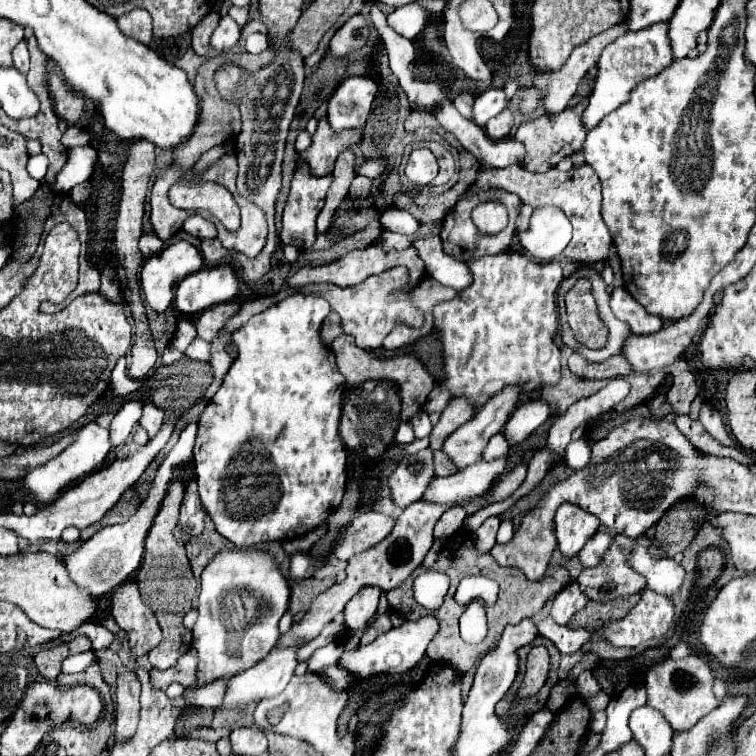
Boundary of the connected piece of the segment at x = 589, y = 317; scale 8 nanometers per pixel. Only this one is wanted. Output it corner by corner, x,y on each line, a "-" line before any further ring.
588,278
578,280
566,294
566,312
576,340
588,348
598,350
606,346
608,326
598,316
598,308
590,288
592,284

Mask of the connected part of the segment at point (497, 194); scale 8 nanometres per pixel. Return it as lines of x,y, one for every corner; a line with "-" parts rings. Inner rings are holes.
466,190
460,200
456,202
456,206
452,208
452,212
444,218
444,224
442,224
442,230
440,230
440,238
444,242
444,252
456,256
458,260
462,262
468,262
470,258
478,258
478,256
484,256
484,254
498,254
502,250
506,250
510,246
510,240
514,236
514,220
516,216
520,214
520,198
516,194
510,194
506,190
478,190
478,194
470,194
470,190
-
484,200
500,200
508,206
508,212
510,212
510,222
508,226
494,234
494,236
480,236
476,230
474,230
474,224
470,220
470,214
472,214
472,208
478,204
478,202
484,202

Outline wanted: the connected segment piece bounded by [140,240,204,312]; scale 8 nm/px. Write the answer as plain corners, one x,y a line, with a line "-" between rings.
178,240
174,244
168,244
162,252
154,254
152,258
148,258
144,262
144,268
142,268
142,274
140,274
140,282
142,282
142,292
146,296
146,302
148,306
154,310
154,312
166,312
172,302
174,302
174,290
176,290
176,284
182,282
182,278
202,270
204,262
202,262
202,256
200,252
188,244
186,240

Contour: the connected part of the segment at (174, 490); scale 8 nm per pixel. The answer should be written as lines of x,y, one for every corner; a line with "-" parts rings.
176,478
162,502
162,510
154,520
154,526
148,532
146,538
146,552
144,552
144,560
142,560
142,568
136,574
136,582
140,586
142,592
142,600
152,608
152,612
158,618
158,624
162,628
162,642
156,646
156,650
152,650
148,654
150,664
158,670
166,670
170,666
176,664
176,660
190,648
192,644
192,632
184,628
182,624
182,616
192,608
192,600
194,600
194,592
198,582
192,576
188,558
186,558
186,550
180,542
174,540
172,536
172,528
178,522
178,508
184,496
184,486
180,484
180,478

